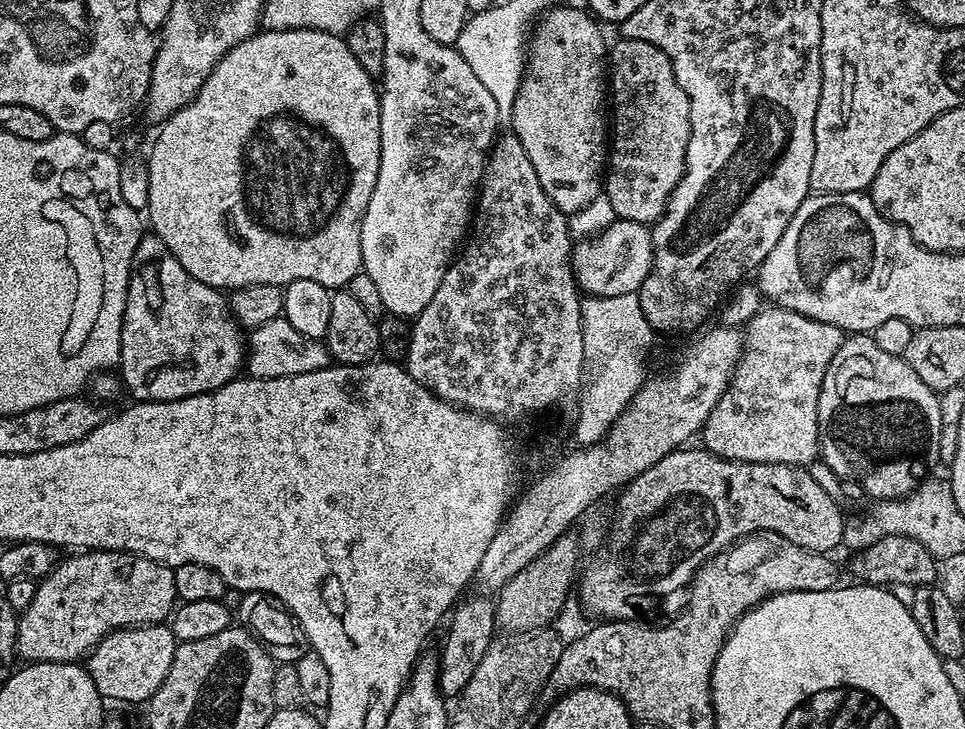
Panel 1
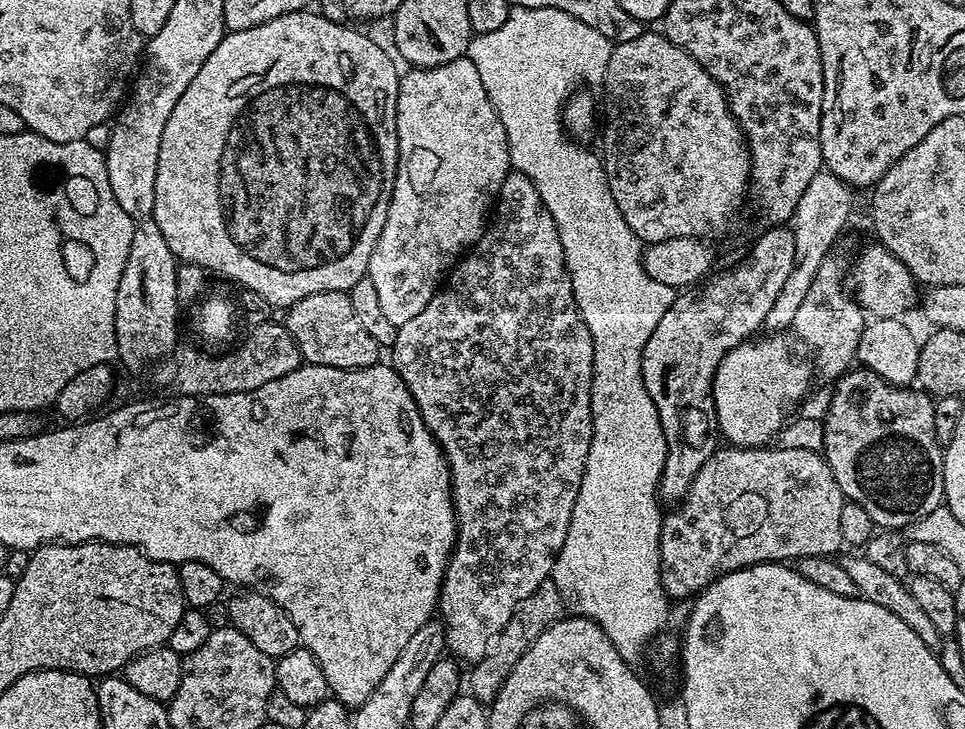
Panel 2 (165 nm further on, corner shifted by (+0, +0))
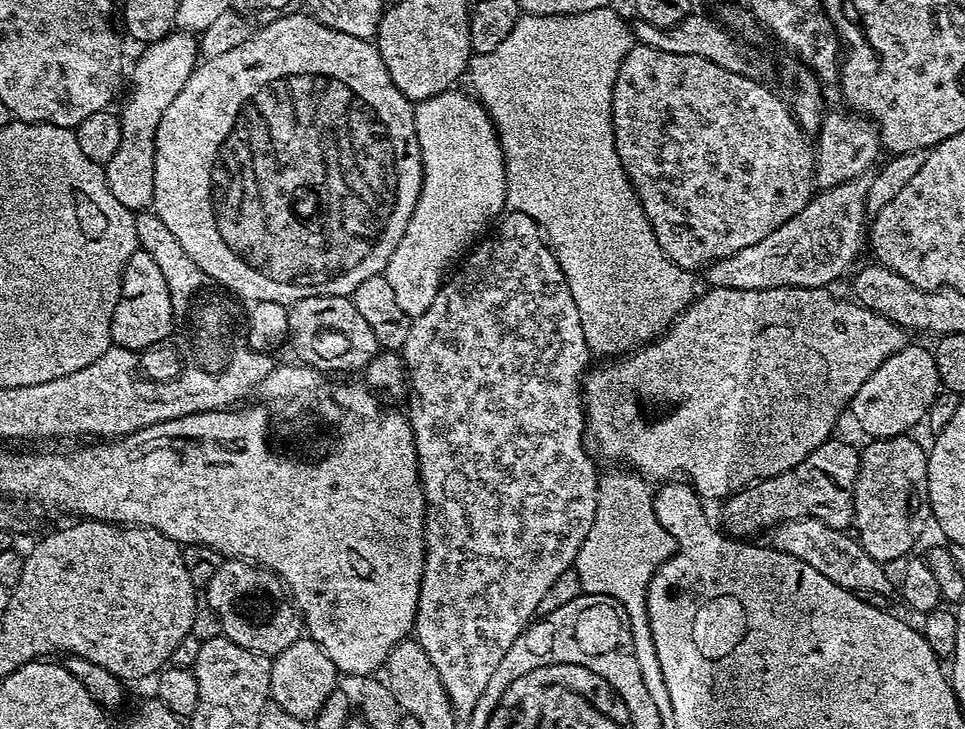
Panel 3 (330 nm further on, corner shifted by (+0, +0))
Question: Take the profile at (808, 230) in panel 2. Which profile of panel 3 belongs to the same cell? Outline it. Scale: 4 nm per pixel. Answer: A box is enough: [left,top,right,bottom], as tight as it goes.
[813,111,882,190]

